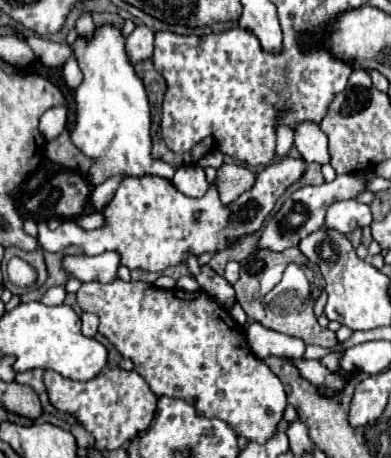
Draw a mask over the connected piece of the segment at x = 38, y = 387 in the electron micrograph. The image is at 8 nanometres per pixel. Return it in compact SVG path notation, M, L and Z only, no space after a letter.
M38 368L36 370L28 370L28 372L20 372L20 374L16 374L16 382L30 386L36 394L42 394L44 392L42 374L44 374L44 370L38 370Z

